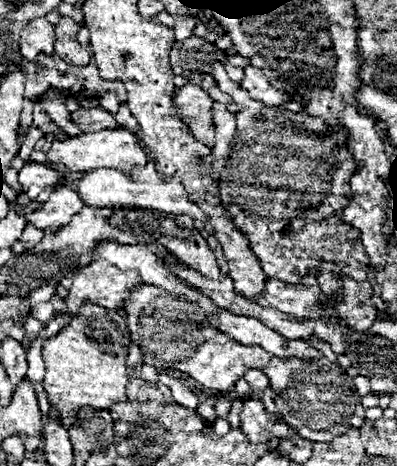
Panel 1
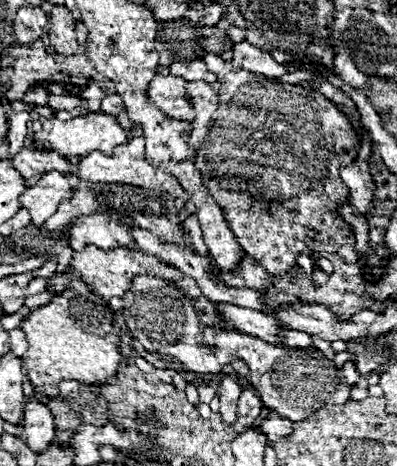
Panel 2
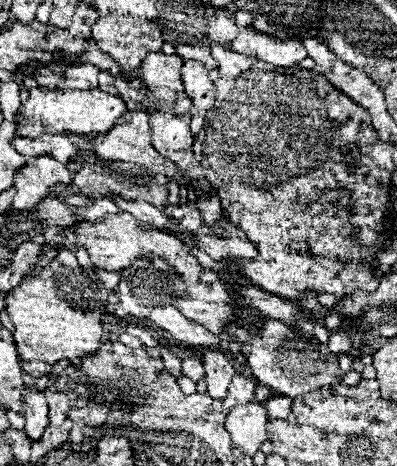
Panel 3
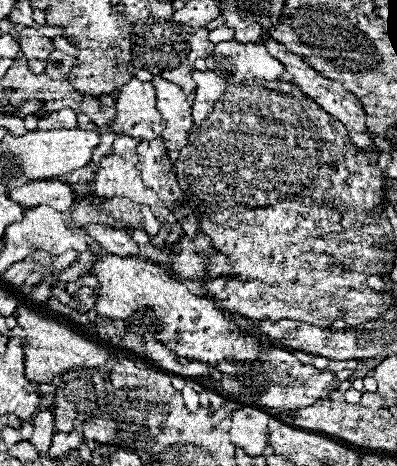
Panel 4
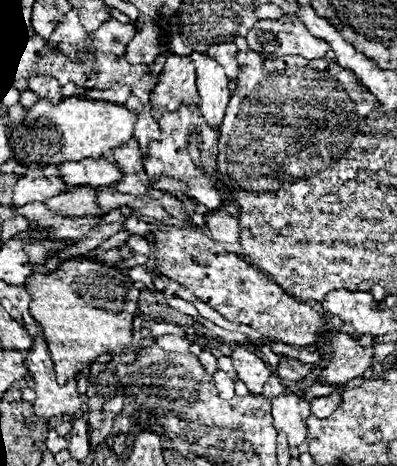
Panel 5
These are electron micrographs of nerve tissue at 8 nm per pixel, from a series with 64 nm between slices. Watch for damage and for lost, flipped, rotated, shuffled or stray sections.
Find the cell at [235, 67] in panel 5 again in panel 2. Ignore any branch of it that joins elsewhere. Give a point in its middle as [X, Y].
[194, 71]

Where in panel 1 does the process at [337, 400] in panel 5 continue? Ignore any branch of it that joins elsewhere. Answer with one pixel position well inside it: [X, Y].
[299, 450]

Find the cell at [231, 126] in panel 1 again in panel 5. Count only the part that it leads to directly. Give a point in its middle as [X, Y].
[214, 93]

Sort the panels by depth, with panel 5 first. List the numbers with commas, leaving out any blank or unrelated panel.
5, 4, 3, 2, 1

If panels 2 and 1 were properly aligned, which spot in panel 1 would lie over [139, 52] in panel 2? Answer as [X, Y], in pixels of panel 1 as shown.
[153, 65]

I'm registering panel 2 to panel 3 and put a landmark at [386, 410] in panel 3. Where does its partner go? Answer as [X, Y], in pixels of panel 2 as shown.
[393, 427]

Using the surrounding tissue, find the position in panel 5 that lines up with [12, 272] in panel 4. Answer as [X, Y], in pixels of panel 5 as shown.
[42, 234]

